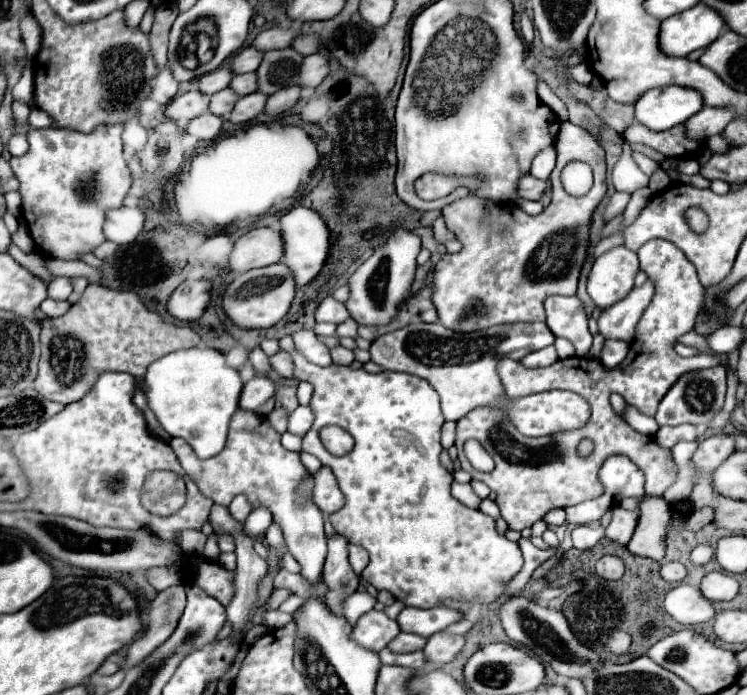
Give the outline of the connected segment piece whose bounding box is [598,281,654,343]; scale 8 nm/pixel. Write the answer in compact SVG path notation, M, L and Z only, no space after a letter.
M646 281L642 287L632 289L628 293L628 297L624 297L616 305L604 309L602 317L598 319L600 333L606 339L618 339L618 341L632 343L636 337L636 325L638 325L644 309L648 307L652 293L654 293L654 285L652 285L652 281Z

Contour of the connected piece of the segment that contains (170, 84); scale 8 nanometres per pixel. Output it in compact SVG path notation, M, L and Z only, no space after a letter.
M170 69L166 71L160 71L156 77L154 77L154 87L152 87L152 93L150 93L150 99L162 103L162 105L168 105L178 93L178 81L172 77Z

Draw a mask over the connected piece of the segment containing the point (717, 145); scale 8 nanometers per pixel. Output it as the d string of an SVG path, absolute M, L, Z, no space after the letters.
M718 133L714 137L708 137L708 149L712 151L712 155L728 153L730 151L730 141L726 141L726 137L722 133Z

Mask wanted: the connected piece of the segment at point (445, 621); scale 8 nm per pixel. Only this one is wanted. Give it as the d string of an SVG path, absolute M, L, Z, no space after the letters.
M404 607L398 615L398 625L404 633L416 633L422 637L430 637L438 631L444 631L448 625L464 619L466 615L450 609L450 607L434 607L434 609L416 609Z

